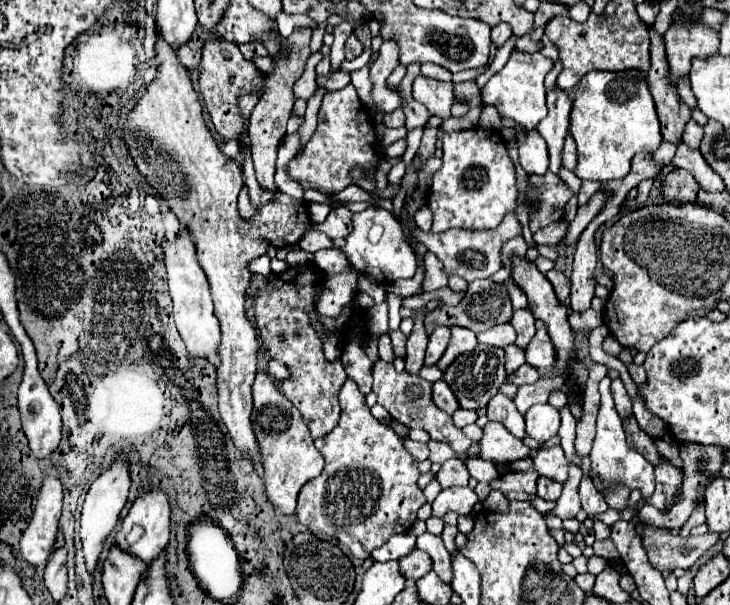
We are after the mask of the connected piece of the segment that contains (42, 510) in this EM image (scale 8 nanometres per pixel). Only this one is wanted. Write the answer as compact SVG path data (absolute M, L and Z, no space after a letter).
M46 477L34 517L20 539L20 553L30 565L42 565L48 561L48 555L56 541L60 511L62 511L62 485L54 477Z

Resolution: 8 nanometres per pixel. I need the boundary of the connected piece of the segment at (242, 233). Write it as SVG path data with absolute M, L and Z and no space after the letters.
M158 35L156 57L162 61L156 79L140 99L138 107L130 113L124 139L130 145L130 155L136 161L140 173L148 183L164 197L170 209L176 213L182 227L190 231L196 243L198 261L210 281L214 313L220 321L220 365L216 367L218 387L218 409L222 421L228 423L234 445L252 463L260 461L260 449L256 435L252 433L252 383L256 375L256 355L260 349L258 331L248 321L244 299L252 273L248 271L250 261L266 255L268 247L290 247L302 239L310 229L324 231L328 237L348 237L352 231L352 211L346 207L332 209L322 225L308 219L308 205L296 201L284 193L278 199L260 207L258 215L250 221L240 221L236 199L244 185L242 170L234 159L226 157L210 135L210 129L202 117L202 105L198 93L192 87L188 71L178 61L174 49Z

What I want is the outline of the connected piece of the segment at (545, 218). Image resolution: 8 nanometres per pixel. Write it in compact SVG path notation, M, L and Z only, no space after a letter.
M552 171L540 175L540 177L528 177L539 191L539 208L536 213L529 216L529 228L536 233L542 227L548 227L550 223L564 219L564 207L572 197L572 191L568 185Z

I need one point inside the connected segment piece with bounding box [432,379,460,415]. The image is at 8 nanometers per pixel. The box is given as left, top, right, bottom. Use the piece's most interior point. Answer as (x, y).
(443, 397)

